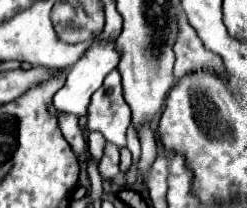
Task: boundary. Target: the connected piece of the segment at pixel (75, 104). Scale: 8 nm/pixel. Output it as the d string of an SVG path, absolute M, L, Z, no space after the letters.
M93 42L83 58L73 64L65 84L55 94L55 108L61 112L83 116L89 100L101 88L105 76L119 64L119 54L113 42Z

